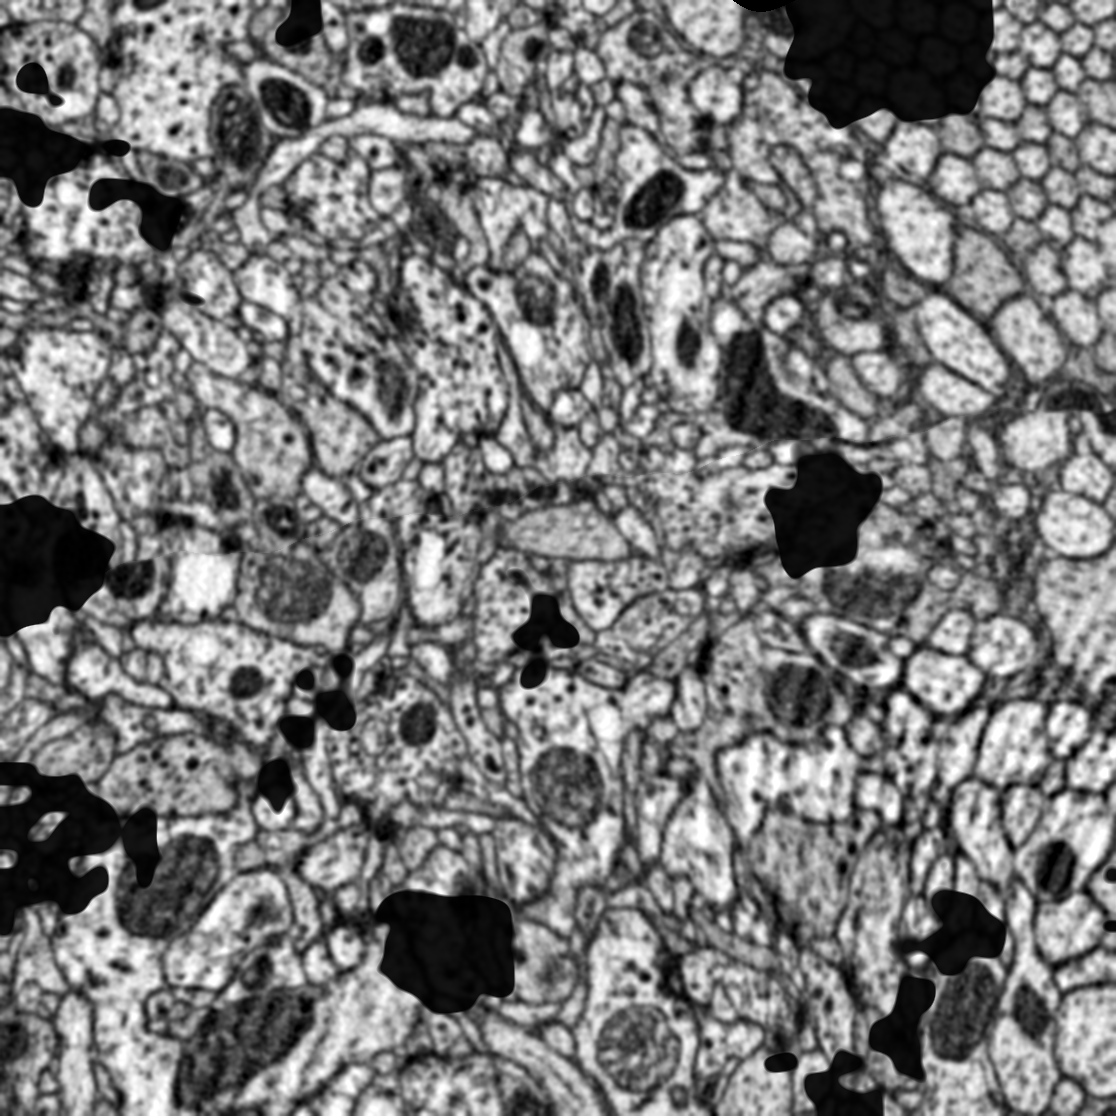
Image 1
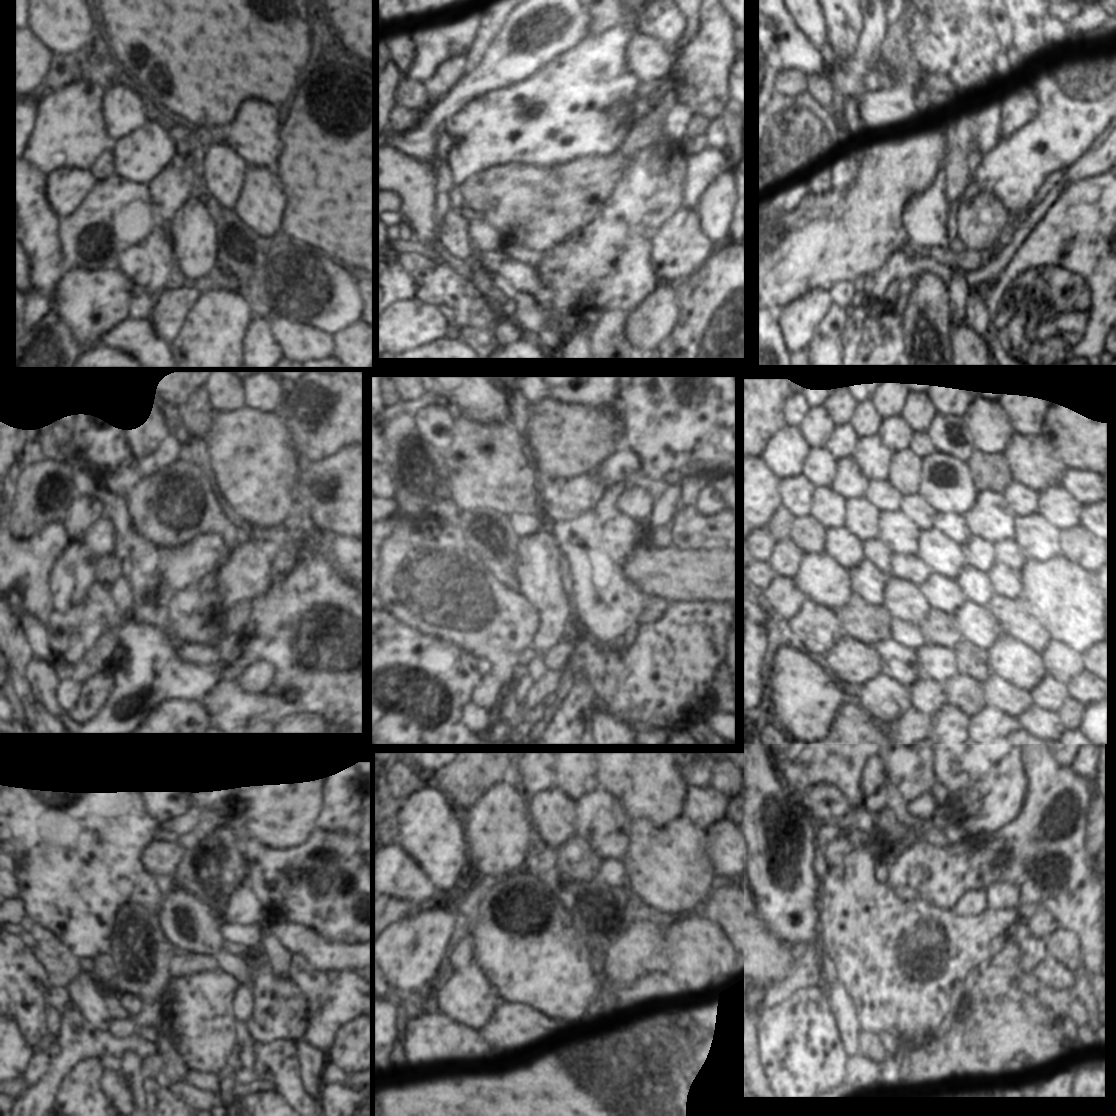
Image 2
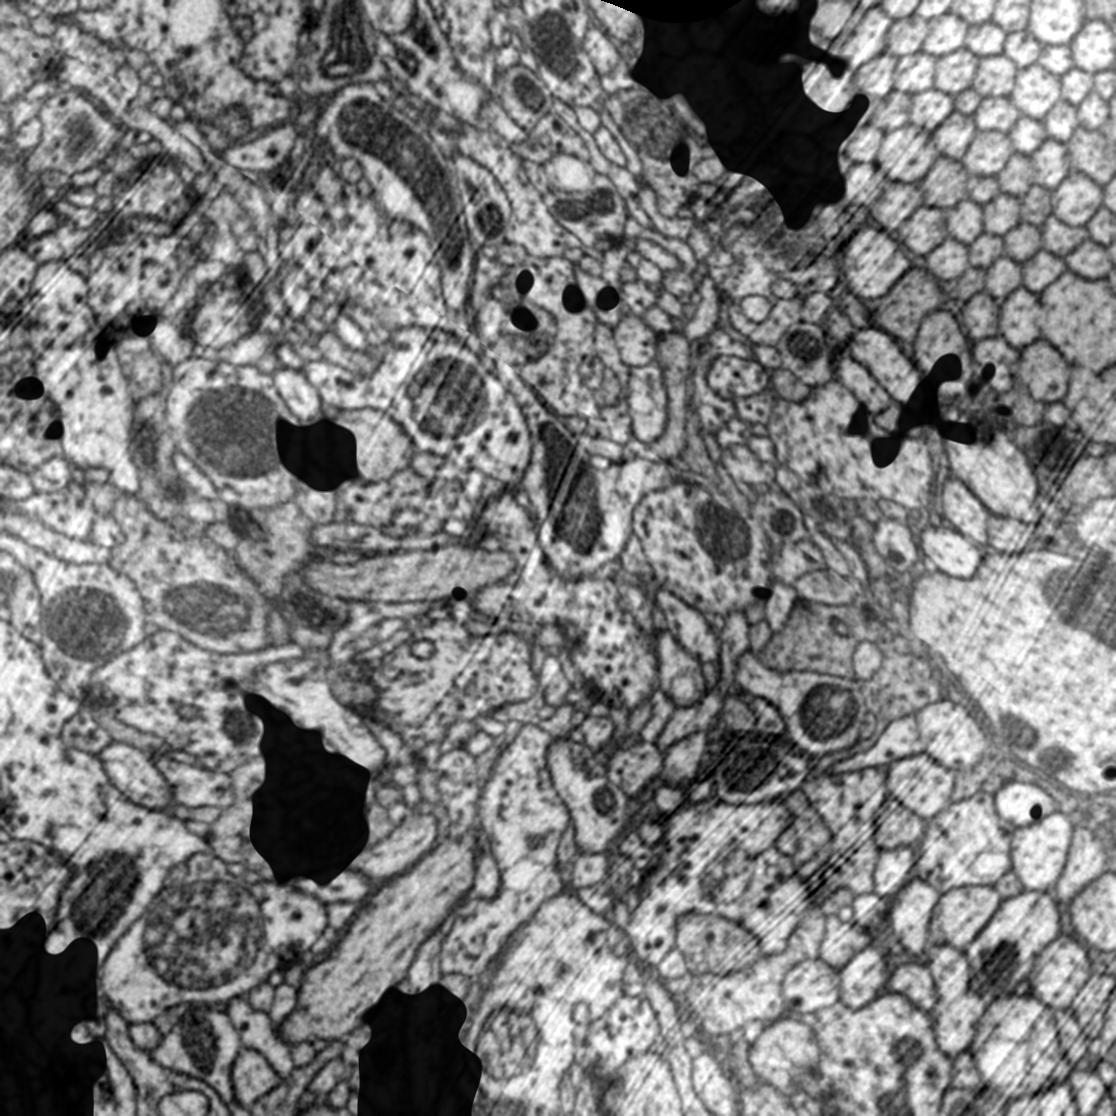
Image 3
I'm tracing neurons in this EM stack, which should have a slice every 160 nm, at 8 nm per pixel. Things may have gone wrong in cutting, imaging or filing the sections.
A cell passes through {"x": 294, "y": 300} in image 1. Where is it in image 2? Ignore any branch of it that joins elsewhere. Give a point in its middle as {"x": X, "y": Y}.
{"x": 116, "y": 1086}

